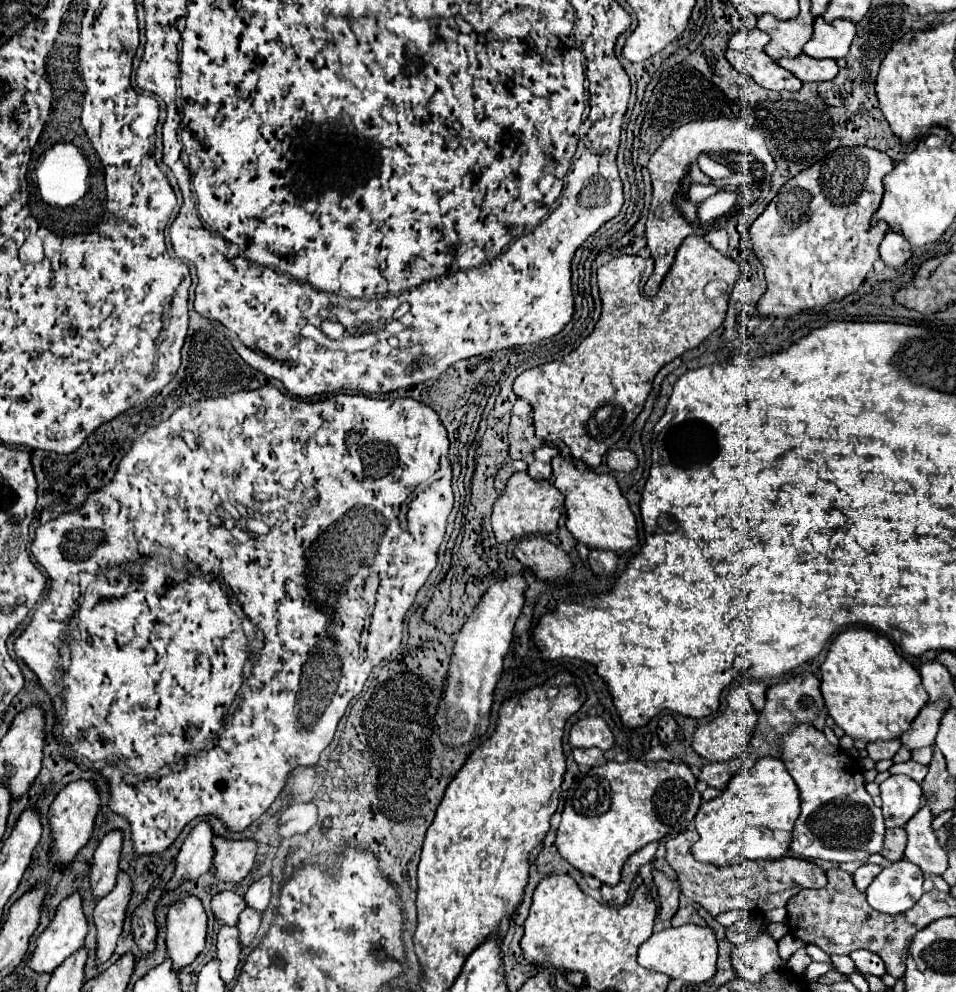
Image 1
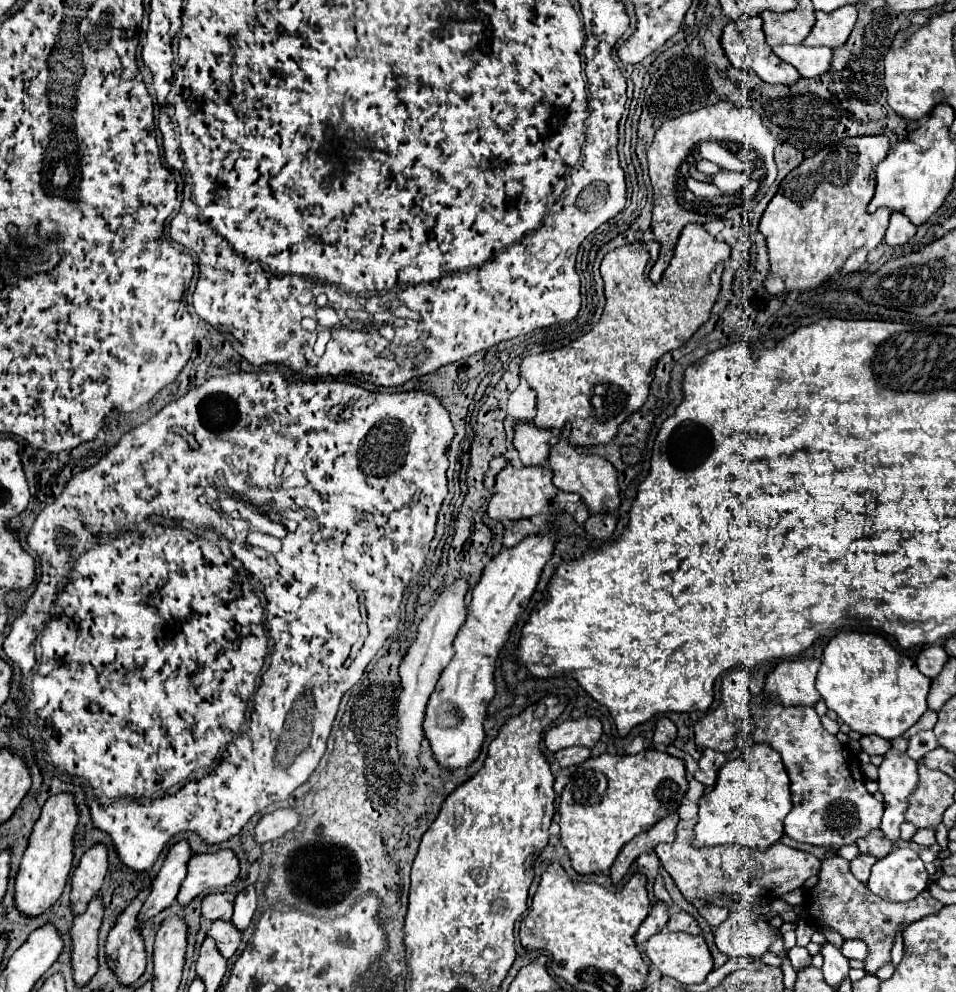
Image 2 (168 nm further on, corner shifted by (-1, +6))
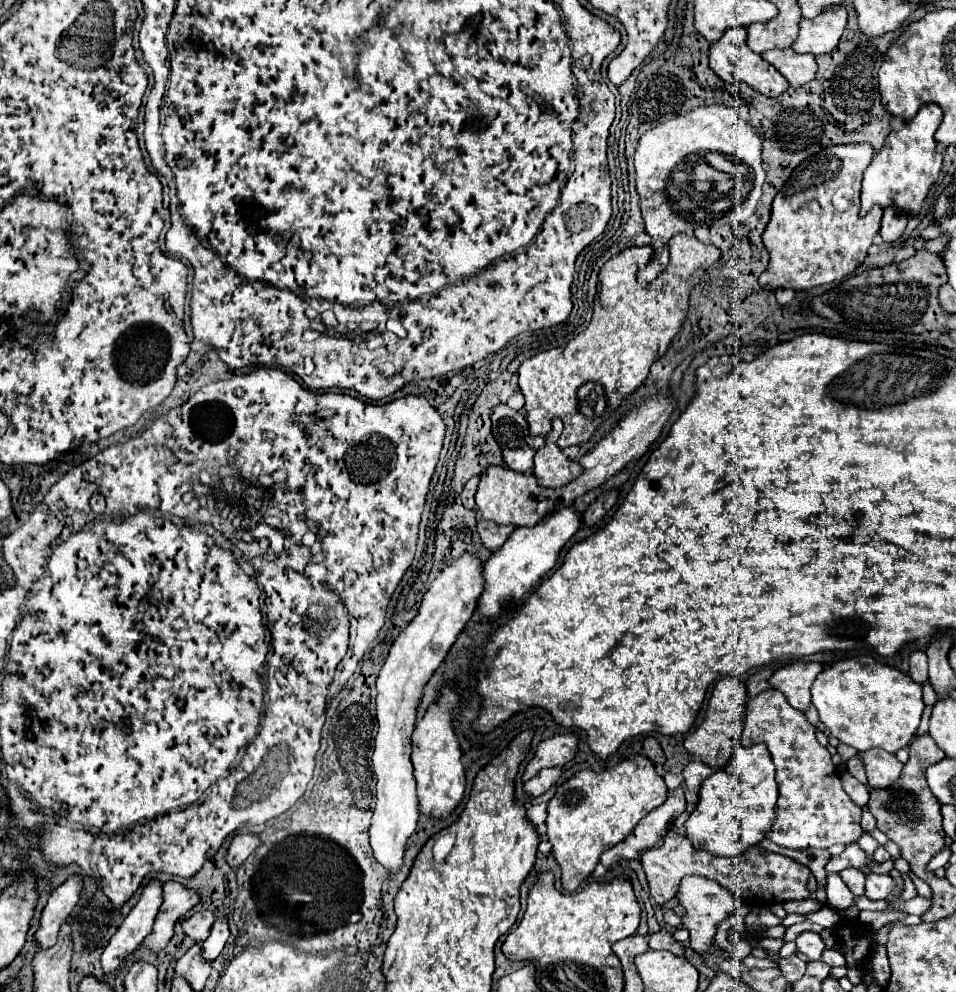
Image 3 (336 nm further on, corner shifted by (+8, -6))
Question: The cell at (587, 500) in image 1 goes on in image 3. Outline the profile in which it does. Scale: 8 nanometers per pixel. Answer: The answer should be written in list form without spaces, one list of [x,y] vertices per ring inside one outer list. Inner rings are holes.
[[[553,418],[553,430],[545,436],[545,446],[537,450],[535,454],[535,466],[533,466],[533,474],[537,478],[537,484],[541,486],[565,486],[569,484],[573,478],[577,478],[577,474],[581,474],[581,466],[575,460],[569,460],[557,446],[557,440],[563,432],[563,422],[559,418]]]

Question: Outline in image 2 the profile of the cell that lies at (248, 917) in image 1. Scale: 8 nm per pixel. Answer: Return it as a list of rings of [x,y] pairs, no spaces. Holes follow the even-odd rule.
[[[216,920],[212,924],[212,928],[208,930],[208,936],[212,936],[218,942],[218,950],[222,950],[222,954],[226,954],[226,958],[230,958],[236,948],[242,942],[242,930],[238,930],[232,920]]]

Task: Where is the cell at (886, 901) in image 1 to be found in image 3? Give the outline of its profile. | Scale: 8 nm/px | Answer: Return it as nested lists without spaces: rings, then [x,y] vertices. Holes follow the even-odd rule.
[[[867,874],[867,892],[865,896],[871,900],[887,900],[893,890],[893,878],[889,874]]]

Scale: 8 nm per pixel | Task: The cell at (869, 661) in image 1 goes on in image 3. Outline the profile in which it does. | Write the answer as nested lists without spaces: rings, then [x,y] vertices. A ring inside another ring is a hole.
[[[871,656],[847,658],[831,664],[815,678],[811,696],[819,710],[819,720],[839,742],[855,750],[883,748],[891,754],[909,746],[925,708],[921,684]]]

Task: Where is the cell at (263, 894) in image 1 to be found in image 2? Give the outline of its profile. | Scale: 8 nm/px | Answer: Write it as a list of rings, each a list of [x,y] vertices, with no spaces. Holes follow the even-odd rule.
[[[254,884],[244,888],[238,896],[236,896],[236,902],[234,902],[234,916],[232,916],[232,922],[240,928],[240,930],[246,930],[250,926],[250,920],[254,918],[256,914],[256,888]]]

